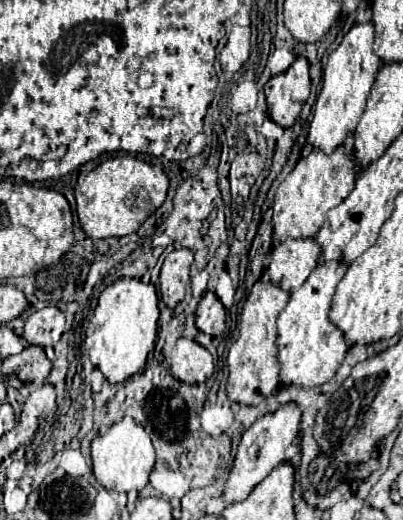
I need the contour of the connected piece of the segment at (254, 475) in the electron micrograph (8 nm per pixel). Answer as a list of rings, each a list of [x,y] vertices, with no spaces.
[[[291,401],[291,403],[281,405],[277,411],[259,417],[243,433],[243,439],[241,439],[237,455],[235,455],[235,465],[229,473],[229,481],[227,481],[227,487],[225,487],[225,493],[223,493],[227,503],[243,501],[255,489],[255,485],[259,485],[281,461],[285,461],[285,449],[297,437],[299,423],[301,423],[301,409],[299,409],[297,403]]]

